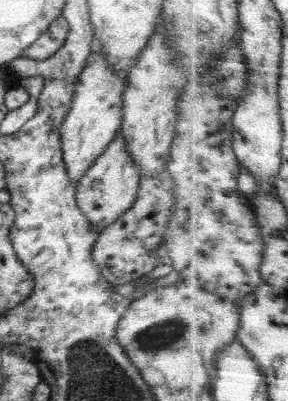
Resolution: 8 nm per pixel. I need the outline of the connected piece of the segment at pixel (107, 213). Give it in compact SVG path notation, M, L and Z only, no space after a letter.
M118 132L115 139L98 156L86 174L77 182L76 194L78 208L95 225L95 230L105 229L118 217L122 216L136 200L139 180L139 166L126 151L125 138Z

